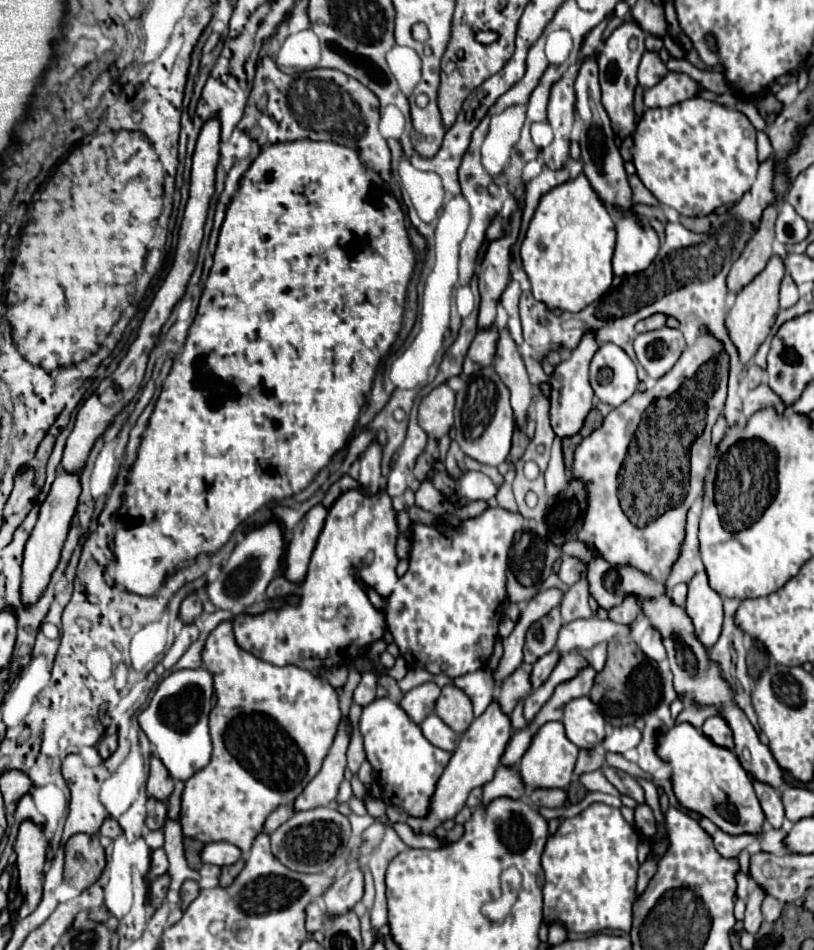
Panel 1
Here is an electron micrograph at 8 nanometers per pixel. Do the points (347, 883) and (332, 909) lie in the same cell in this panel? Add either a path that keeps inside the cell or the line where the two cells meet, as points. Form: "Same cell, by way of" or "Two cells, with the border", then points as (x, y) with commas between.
Same cell, by way of (335, 893)

